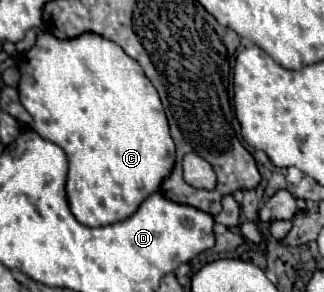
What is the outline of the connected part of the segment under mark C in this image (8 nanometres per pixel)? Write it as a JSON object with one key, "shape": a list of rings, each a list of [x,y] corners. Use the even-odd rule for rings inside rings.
{"shape":[[[39,34],[35,46],[25,52],[21,58],[19,58],[19,72],[21,72],[21,80],[19,80],[19,96],[21,96],[21,104],[25,106],[25,110],[33,116],[33,122],[35,122],[35,132],[43,138],[43,140],[49,140],[49,142],[55,142],[57,146],[61,146],[69,158],[69,178],[66,180],[66,194],[69,198],[69,208],[73,212],[73,216],[85,224],[85,226],[107,226],[107,224],[115,224],[115,222],[121,222],[125,218],[129,218],[137,208],[139,204],[153,192],[159,190],[163,178],[167,178],[167,174],[171,172],[173,168],[173,162],[175,162],[175,144],[173,144],[173,138],[169,134],[169,124],[167,124],[167,118],[163,114],[163,106],[161,106],[161,100],[159,100],[159,94],[157,90],[151,86],[149,78],[143,74],[141,66],[129,58],[121,46],[115,46],[115,42],[107,42],[107,38],[99,38],[97,34],[83,34],[79,38],[71,38],[71,40],[59,40],[55,38],[53,34]]]}

